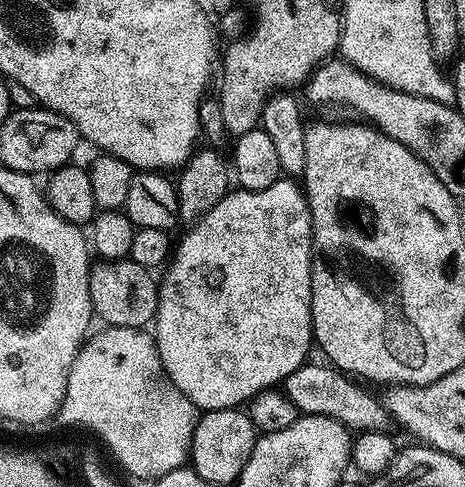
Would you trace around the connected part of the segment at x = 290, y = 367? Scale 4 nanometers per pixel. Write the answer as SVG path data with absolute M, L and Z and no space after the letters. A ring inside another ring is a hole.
M280 178L276 182L272 182L272 186L268 186L268 190L256 190L255 192L248 192L245 190L231 190L226 193L224 198L220 198L220 202L216 202L216 206L212 206L212 210L206 216L203 216L197 224L189 229L190 234L181 242L180 248L175 249L172 261L165 269L166 277L161 277L158 286L158 314L152 324L152 335L158 342L158 361L161 364L161 371L164 373L171 385L177 388L195 404L202 412L215 412L216 410L224 410L225 408L238 408L245 405L247 402L254 399L254 397L261 394L261 392L273 389L275 386L281 385L283 380L288 378L288 374L292 374L301 364L307 363L306 356L312 352L312 345L314 344L314 327L312 326L312 266L316 259L316 249L314 246L314 219L310 213L310 206L306 201L305 191L301 187L298 188L294 184L295 181L290 178Z

